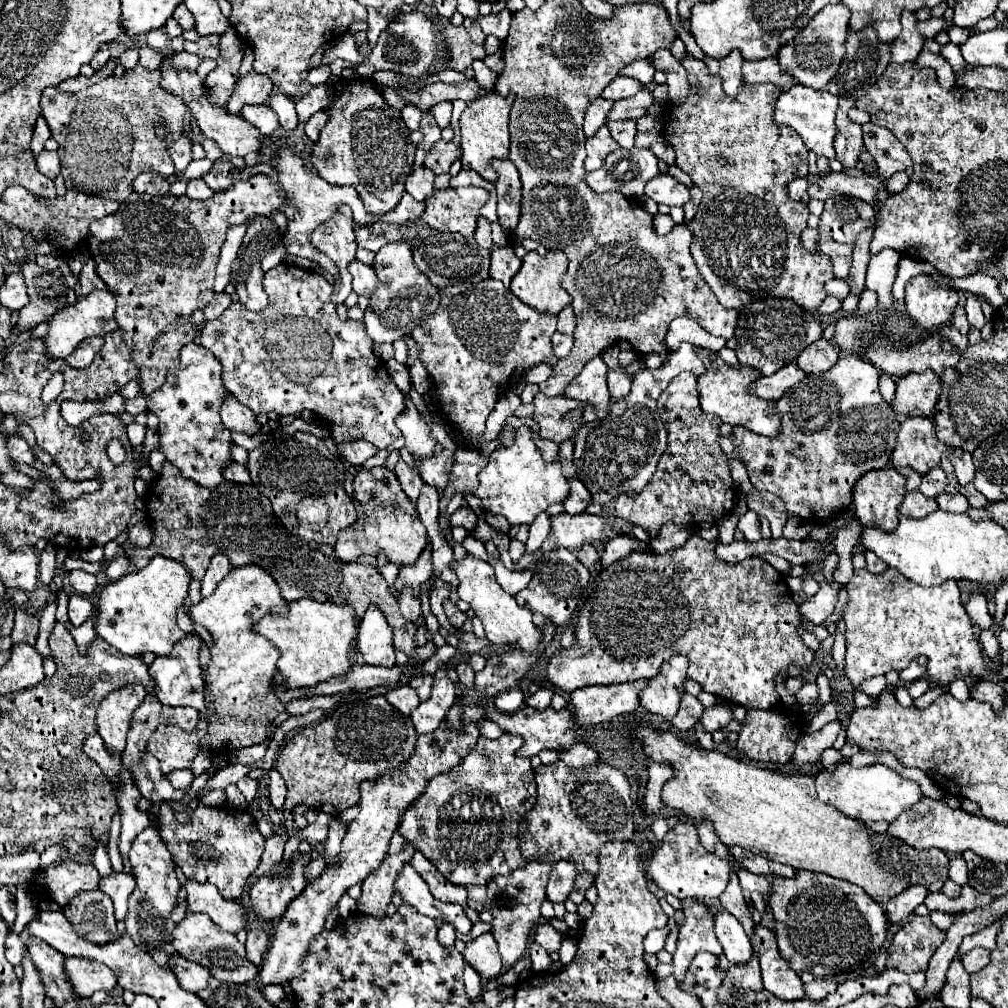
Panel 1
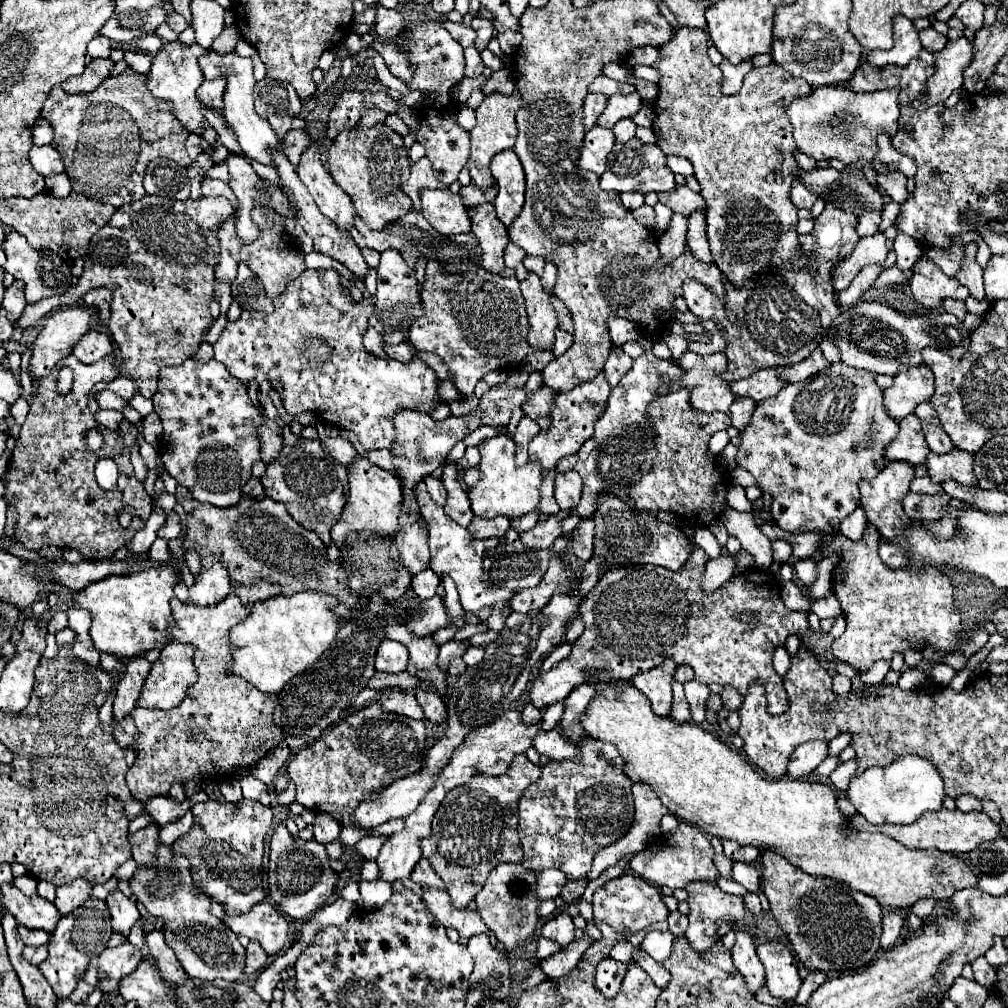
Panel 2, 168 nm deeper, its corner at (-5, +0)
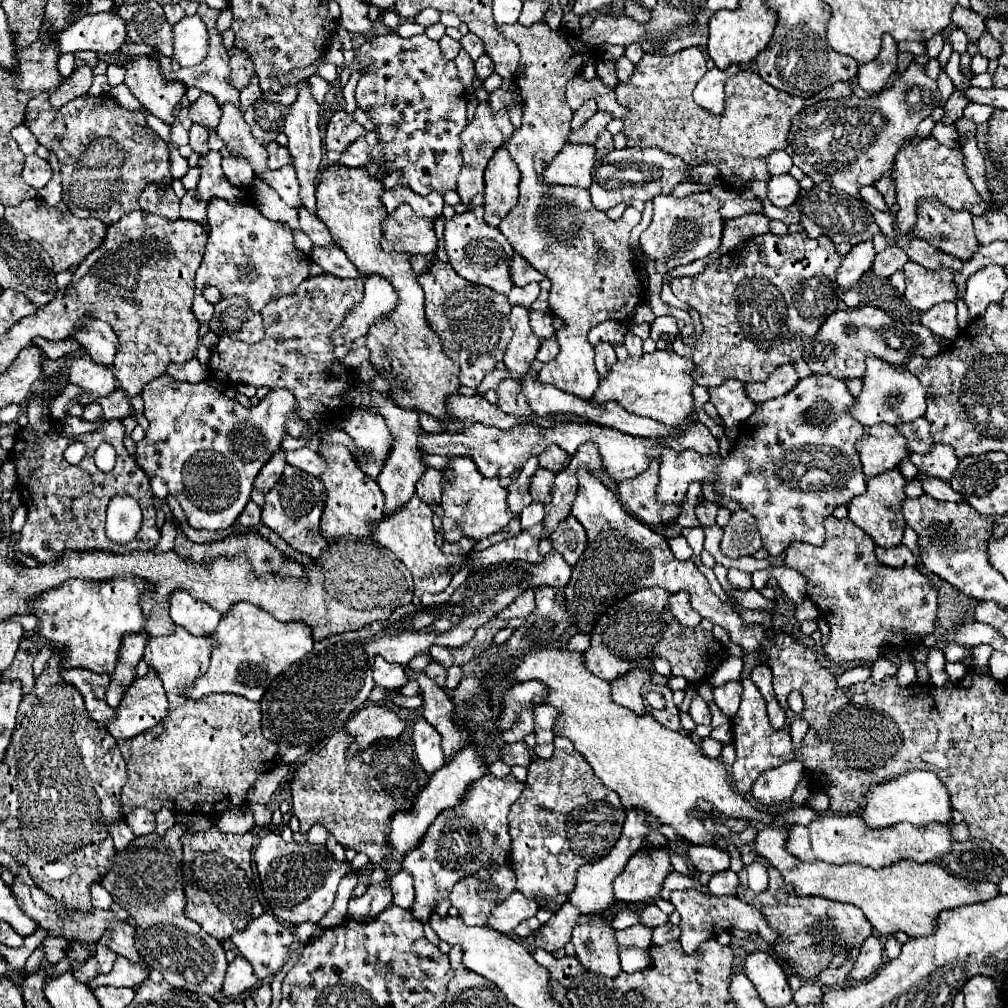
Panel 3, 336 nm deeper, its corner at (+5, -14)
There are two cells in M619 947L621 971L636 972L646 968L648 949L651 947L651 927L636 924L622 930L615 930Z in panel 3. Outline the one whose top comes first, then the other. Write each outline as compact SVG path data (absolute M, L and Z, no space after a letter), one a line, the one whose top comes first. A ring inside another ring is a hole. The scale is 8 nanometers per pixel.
M636 924L622 930L615 930L618 947L627 945L648 950L651 947L651 927Z
M627 945L619 947L621 971L636 972L646 968L648 964L648 950Z

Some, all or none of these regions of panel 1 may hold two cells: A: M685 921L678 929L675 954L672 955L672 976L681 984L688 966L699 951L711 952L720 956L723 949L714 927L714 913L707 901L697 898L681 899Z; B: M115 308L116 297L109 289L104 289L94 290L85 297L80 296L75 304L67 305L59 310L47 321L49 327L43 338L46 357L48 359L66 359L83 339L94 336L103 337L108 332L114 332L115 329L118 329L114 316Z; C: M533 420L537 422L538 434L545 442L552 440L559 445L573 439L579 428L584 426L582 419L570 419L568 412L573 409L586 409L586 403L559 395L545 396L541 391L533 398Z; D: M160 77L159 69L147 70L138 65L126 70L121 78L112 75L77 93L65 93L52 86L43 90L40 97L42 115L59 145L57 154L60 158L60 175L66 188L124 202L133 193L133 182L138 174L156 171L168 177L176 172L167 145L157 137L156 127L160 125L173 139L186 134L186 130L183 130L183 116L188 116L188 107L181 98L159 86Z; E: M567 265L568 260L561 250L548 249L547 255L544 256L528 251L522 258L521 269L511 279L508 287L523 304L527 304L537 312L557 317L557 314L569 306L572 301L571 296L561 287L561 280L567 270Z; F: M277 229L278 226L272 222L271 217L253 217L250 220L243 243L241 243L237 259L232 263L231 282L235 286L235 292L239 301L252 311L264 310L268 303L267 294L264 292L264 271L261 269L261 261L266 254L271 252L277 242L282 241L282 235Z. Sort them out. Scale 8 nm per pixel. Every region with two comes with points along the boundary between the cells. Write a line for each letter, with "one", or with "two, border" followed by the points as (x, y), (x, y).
A: one
B: one
C: one
D: one
E: one
F: one

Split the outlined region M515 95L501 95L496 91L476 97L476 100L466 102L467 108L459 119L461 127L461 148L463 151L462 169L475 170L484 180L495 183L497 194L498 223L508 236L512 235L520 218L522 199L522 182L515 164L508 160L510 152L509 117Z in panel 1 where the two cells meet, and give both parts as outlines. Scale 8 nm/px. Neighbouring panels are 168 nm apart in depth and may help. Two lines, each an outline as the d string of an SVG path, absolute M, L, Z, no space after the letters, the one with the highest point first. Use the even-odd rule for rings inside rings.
M496 91L488 92L485 95L476 97L476 100L466 102L467 108L459 119L461 127L461 148L463 151L462 169L475 170L484 180L494 183L497 180L497 172L490 164L491 159L508 159L510 152L510 130L509 117L511 105L515 95L501 95Z
M491 159L490 164L497 172L494 182L497 194L498 223L508 236L512 235L520 218L522 182L515 164L508 159Z

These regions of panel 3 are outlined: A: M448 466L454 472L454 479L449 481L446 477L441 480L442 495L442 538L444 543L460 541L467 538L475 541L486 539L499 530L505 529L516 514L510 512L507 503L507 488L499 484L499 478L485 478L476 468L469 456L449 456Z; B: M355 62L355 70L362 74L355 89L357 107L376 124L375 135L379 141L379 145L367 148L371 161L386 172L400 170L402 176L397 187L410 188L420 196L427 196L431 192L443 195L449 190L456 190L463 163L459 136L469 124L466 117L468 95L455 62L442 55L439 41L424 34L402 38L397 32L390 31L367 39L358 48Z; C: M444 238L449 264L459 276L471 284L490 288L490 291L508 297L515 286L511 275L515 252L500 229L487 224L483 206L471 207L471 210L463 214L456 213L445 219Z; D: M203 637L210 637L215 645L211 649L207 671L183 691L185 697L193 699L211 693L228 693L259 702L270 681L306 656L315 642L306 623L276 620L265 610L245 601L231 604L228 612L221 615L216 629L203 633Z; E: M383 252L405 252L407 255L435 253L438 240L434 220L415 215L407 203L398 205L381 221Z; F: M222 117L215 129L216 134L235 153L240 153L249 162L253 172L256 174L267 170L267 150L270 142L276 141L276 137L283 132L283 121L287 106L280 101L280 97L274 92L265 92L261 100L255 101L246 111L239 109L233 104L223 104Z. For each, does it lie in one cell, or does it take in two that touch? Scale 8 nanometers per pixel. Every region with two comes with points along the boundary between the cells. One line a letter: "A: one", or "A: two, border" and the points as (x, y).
A: one
B: one
C: one
D: one
E: one
F: two, border (243, 111), (243, 119), (250, 128), (251, 133), (265, 147)

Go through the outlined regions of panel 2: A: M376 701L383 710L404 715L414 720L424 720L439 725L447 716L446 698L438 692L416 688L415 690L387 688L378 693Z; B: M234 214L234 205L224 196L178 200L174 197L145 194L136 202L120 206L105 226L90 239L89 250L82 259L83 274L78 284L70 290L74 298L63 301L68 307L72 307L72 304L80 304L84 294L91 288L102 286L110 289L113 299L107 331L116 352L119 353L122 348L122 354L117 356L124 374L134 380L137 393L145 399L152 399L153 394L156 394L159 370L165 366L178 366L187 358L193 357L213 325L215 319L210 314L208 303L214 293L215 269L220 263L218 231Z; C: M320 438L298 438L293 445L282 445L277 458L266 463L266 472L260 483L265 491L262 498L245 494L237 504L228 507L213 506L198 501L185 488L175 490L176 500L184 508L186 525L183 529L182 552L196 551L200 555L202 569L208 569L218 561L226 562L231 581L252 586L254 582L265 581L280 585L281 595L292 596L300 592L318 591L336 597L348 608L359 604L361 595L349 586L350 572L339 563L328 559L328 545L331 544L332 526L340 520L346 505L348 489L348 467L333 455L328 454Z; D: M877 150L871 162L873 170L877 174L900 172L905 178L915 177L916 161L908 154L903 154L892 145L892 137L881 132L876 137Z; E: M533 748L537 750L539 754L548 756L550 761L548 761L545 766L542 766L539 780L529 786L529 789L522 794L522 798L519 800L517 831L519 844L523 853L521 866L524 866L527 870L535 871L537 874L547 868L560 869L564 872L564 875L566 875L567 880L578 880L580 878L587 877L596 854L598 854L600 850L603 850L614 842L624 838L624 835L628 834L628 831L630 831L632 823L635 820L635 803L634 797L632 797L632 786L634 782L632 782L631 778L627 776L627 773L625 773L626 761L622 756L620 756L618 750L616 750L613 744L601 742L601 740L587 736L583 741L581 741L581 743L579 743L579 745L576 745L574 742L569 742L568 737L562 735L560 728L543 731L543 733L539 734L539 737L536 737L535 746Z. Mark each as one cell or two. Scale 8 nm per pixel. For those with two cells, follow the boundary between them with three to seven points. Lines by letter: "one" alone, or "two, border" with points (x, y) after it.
A: two, border (414, 690), (415, 699), (425, 717)
B: one
C: two, border (265, 496), (280, 501), (296, 521), (315, 531), (327, 547)
D: one
E: two, border (579, 745), (580, 753), (577, 757), (572, 759), (550, 759)

